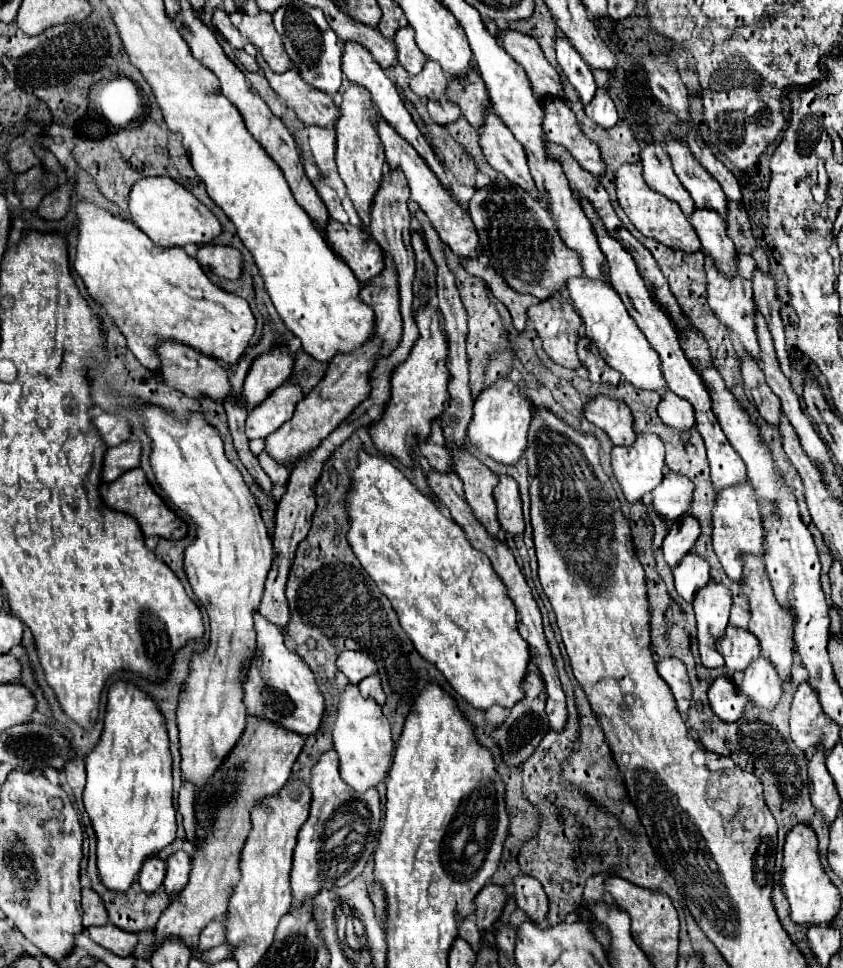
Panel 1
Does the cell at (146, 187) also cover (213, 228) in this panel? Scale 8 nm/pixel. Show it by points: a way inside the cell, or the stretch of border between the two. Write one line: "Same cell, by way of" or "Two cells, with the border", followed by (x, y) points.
Same cell, by way of (187, 223)

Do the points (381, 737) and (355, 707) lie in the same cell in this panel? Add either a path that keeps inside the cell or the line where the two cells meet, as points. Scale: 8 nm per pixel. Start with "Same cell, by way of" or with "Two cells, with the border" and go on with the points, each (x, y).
Same cell, by way of (363, 723)

